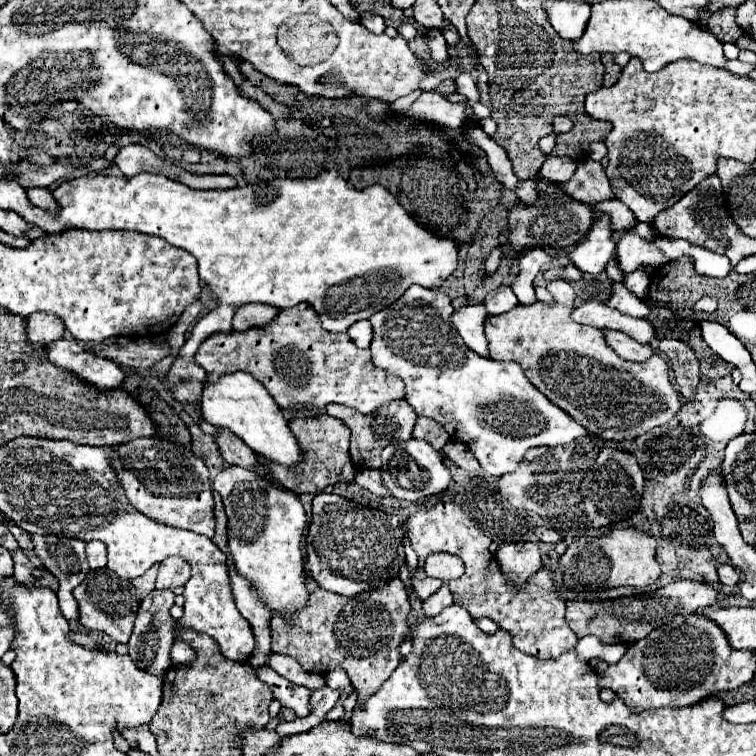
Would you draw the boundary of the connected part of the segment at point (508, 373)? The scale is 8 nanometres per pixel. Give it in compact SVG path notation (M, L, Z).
M413 285L391 307L385 307L369 319L373 327L373 341L369 347L373 363L375 367L403 379L405 399L411 403L417 415L437 421L453 439L465 443L473 451L481 467L493 477L513 471L521 463L525 451L531 447L567 445L573 439L593 435L565 411L553 405L539 389L535 389L525 377L519 363L493 361L489 357L479 357L475 351L471 351L463 343L463 339L459 339L459 333L447 319L453 311L455 309L451 305L449 295L441 293L439 289L425 289Z

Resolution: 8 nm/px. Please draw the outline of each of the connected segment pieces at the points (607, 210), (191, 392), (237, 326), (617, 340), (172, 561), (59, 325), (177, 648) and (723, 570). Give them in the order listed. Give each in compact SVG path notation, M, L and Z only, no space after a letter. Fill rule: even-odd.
M618 198L597 204L594 209L609 215L614 231L628 229L637 222L633 212Z
M199 381L177 383L177 385L173 387L173 397L175 397L179 403L197 403L199 397L201 397L201 389L203 389L203 383L199 383Z
M247 303L239 307L239 311L235 311L233 315L233 331L247 331L251 327L263 327L271 319L275 319L275 315L277 315L275 307L267 307L263 303Z
M605 331L607 343L615 349L615 353L623 359L631 359L631 361L647 361L655 349L651 345L639 345L635 339L631 339L625 333L619 331Z
M169 557L159 567L157 589L175 589L179 585L185 585L190 577L191 567L182 557Z
M35 313L29 317L27 337L31 339L31 343L37 345L47 345L51 341L63 339L65 337L63 321L51 313Z
M175 641L171 649L171 659L173 663L189 663L193 661L193 649L183 641Z
M729 563L727 565L721 565L719 567L719 581L725 585L725 587L735 587L739 583L739 573L735 571L735 567L731 567Z

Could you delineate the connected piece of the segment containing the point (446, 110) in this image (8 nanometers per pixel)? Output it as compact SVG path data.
M421 93L403 117L413 121L431 121L451 129L459 129L465 121L467 103L449 103L439 93Z

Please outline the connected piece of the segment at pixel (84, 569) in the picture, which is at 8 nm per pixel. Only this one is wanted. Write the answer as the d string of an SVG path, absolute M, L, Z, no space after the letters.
M33 535L35 555L43 561L45 569L51 571L59 581L59 607L65 619L75 619L79 615L75 597L71 589L77 587L89 573L89 563L85 557L85 541L67 539L57 535Z

